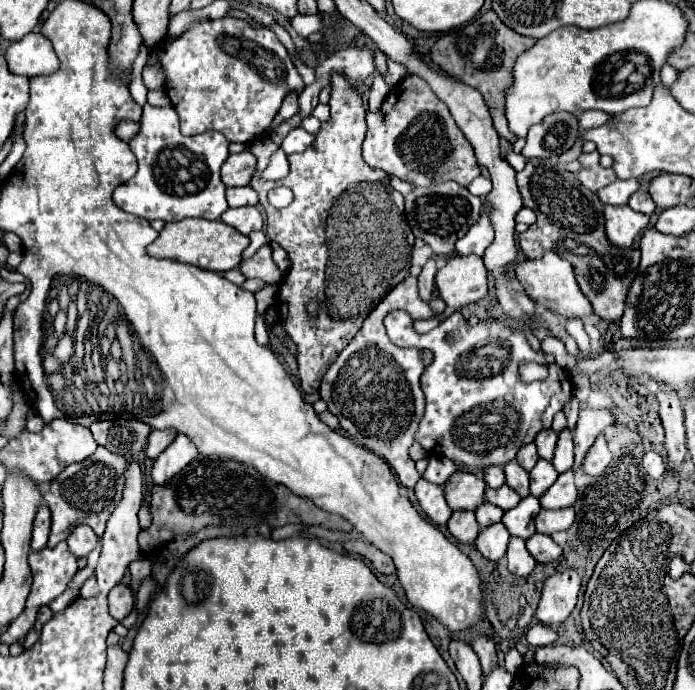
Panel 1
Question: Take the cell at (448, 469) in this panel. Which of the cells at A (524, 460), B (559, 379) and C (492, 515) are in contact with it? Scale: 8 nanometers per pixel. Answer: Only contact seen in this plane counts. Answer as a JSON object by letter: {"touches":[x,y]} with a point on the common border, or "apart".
{"A":"apart","B":{"touches":[445,457]},"C":"apart"}

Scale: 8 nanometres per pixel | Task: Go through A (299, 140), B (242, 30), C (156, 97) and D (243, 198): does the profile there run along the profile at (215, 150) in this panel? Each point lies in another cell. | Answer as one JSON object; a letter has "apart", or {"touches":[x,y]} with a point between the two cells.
{"A":"apart","B":{"touches":[196,133]},"C":{"touches":[158,106]},"D":{"touches":[225,197]}}

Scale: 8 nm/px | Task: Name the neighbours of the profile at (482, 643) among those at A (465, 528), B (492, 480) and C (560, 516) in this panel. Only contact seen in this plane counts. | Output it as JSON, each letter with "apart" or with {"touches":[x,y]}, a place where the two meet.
{"A":"apart","B":"apart","C":"apart"}

